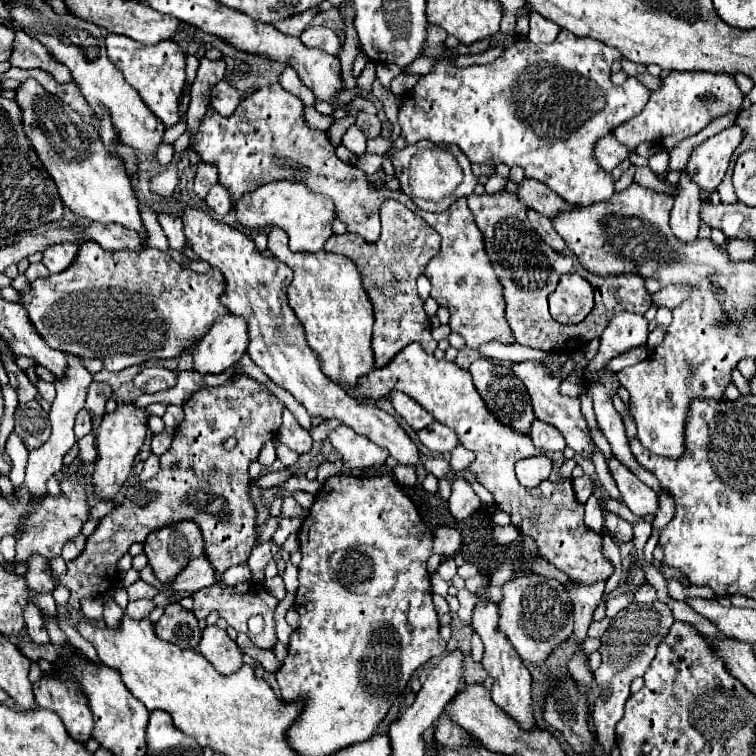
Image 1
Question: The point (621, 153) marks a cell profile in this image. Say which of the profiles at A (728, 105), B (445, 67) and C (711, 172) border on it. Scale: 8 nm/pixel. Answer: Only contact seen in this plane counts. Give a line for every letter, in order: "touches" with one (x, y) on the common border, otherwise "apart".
A: touches (620, 142)
B: touches (594, 153)
C: apart

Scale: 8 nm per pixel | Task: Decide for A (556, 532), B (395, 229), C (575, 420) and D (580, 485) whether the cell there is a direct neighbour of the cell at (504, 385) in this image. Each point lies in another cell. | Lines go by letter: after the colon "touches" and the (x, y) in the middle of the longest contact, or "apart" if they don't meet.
A: touches (489, 410)
B: apart
C: touches (525, 388)
D: apart

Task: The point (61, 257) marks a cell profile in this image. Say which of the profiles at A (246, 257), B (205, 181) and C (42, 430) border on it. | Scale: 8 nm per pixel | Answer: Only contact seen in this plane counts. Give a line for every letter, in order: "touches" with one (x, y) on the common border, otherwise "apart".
A: apart
B: apart
C: apart

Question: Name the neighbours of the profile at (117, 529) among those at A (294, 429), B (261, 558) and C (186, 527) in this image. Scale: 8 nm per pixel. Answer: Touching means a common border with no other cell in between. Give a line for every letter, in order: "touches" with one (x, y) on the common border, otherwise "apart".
A: touches (281, 422)
B: touches (250, 554)
C: touches (177, 522)

